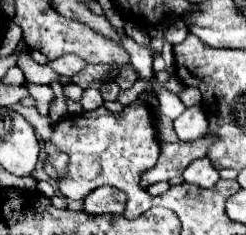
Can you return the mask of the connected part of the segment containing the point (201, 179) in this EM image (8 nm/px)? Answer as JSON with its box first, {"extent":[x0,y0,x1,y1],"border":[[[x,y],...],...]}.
{"extent":[182,158,220,188],"border":[[[200,158],[200,160],[190,162],[186,166],[186,170],[182,172],[182,176],[188,184],[196,184],[200,188],[212,188],[216,184],[216,180],[220,178],[218,170],[210,164],[208,158]]]}

